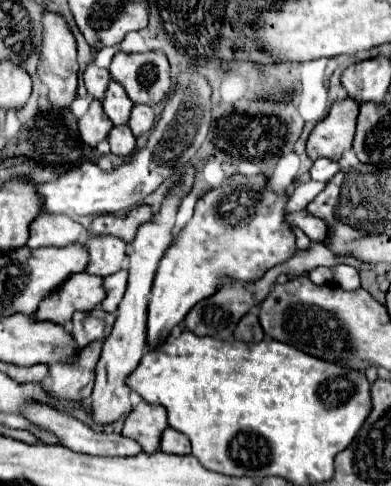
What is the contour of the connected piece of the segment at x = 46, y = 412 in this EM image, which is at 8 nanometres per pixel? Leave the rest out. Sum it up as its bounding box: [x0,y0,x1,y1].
[23,404,143,456]

